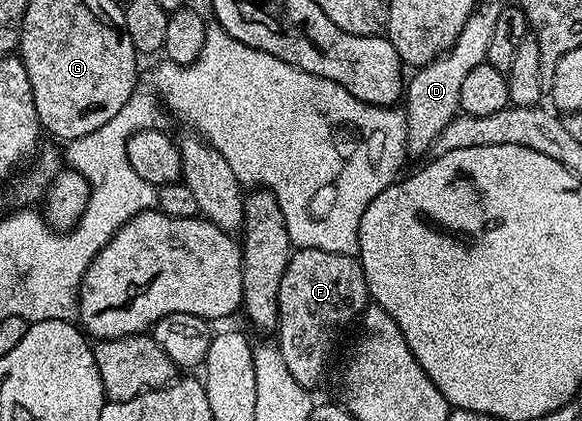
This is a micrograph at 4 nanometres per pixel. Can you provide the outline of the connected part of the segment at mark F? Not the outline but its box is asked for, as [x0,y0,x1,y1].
[275,249,370,391]

